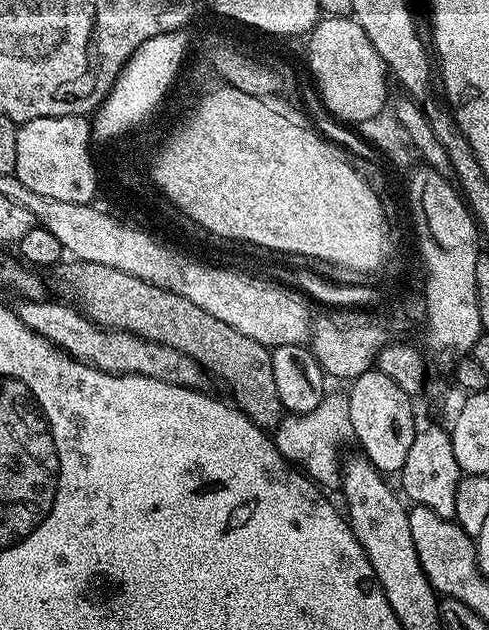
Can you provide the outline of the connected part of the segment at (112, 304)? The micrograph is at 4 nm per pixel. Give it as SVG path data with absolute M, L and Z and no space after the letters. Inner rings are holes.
M62 261L52 268L51 275L54 287L63 294L60 296L98 327L130 331L132 335L140 335L142 339L152 343L162 343L171 349L179 349L179 353L194 359L212 378L214 375L233 394L232 402L237 410L245 414L254 425L276 429L281 424L283 408L279 402L279 393L275 389L275 372L271 370L270 348L264 347L251 337L243 337L243 333L239 333L239 329L231 329L227 321L219 321L219 317L211 317L211 313L199 309L199 305L191 305L187 297L179 297L167 289L144 283L139 277L128 275L119 269L80 261Z

